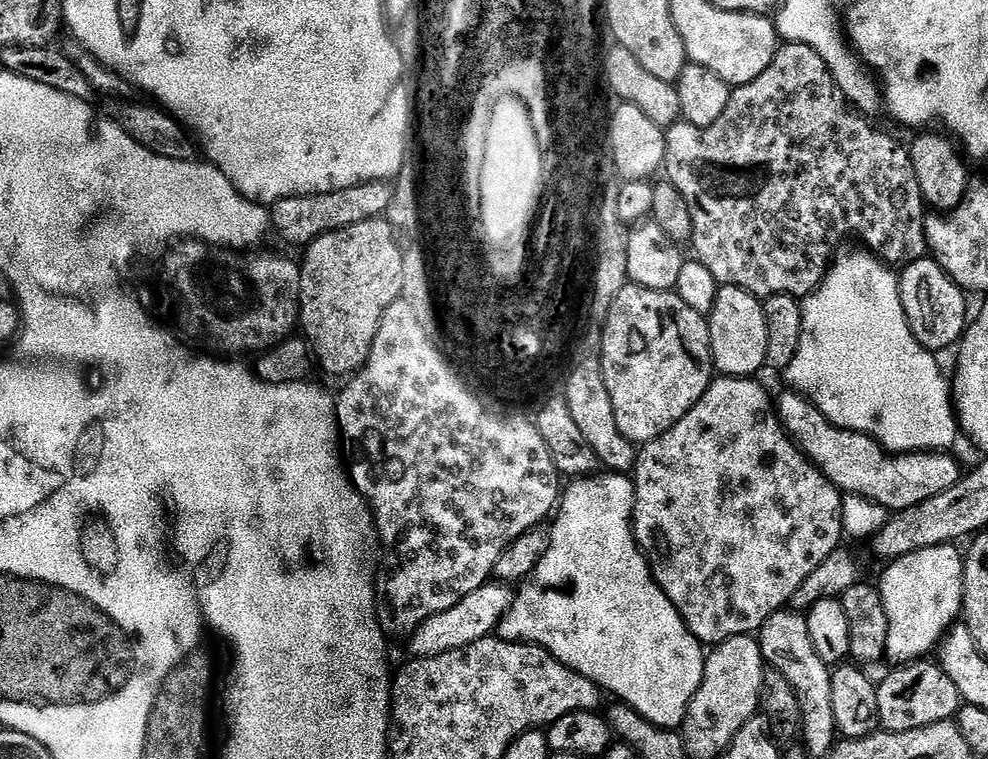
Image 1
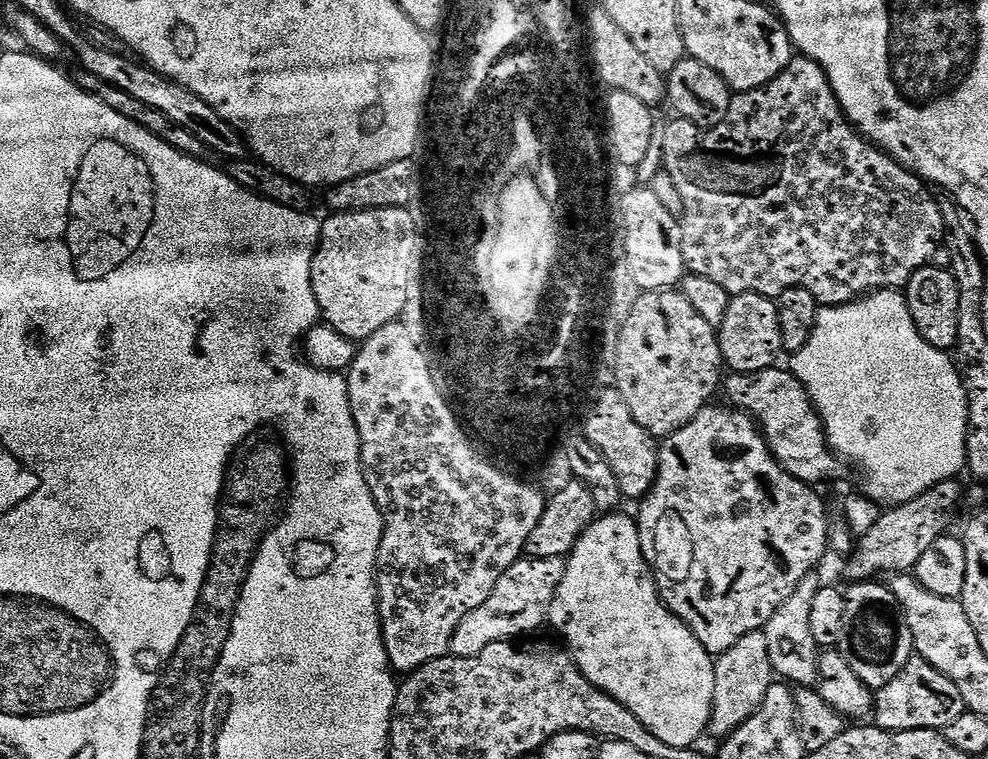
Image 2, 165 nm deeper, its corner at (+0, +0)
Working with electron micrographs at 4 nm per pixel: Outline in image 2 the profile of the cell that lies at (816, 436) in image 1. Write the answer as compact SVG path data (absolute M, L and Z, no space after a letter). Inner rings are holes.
M773 366L757 372L732 372L723 381L722 396L729 405L748 413L768 441L768 447L785 472L803 484L820 486L823 480L840 480L845 461L828 445L828 436L816 405L808 398L804 383L787 367Z

